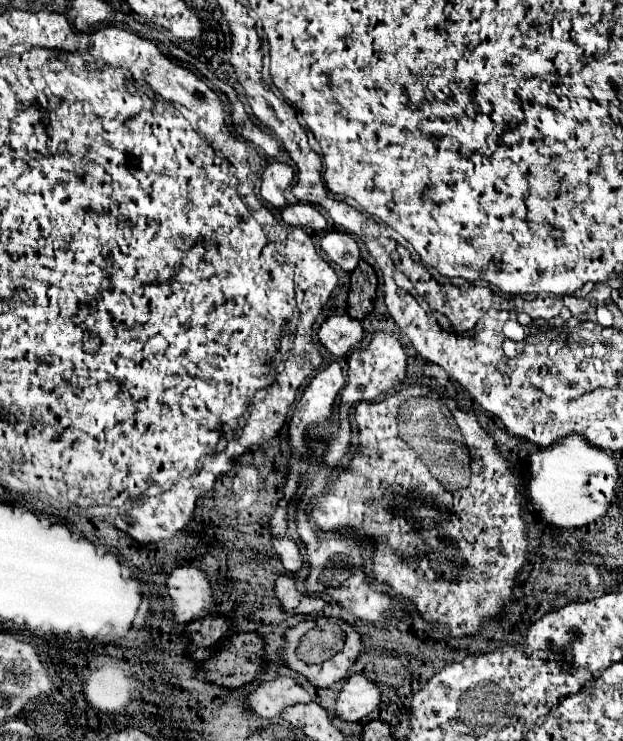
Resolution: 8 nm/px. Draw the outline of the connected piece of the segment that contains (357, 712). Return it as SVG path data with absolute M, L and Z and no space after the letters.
M355 673L345 679L333 715L343 721L357 723L365 715L377 711L379 703L381 703L381 689L373 681L369 681L363 673Z

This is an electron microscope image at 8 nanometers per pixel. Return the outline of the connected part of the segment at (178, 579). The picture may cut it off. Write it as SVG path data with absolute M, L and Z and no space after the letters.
M177 567L163 583L171 599L171 615L175 625L189 623L213 609L213 591L209 577L197 567Z

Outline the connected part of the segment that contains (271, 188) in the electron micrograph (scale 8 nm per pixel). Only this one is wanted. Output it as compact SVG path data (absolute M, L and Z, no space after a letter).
M271 161L261 175L261 197L273 207L281 209L285 205L285 189L293 181L293 169L285 163Z

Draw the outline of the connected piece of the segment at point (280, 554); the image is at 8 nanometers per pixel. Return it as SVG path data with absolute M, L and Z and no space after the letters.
M273 515L273 521L271 521L273 529L271 529L271 535L273 535L273 551L277 555L277 559L281 561L281 565L291 571L291 573L297 573L303 565L301 561L301 555L299 555L299 547L297 543L293 543L289 537L283 537L283 533L275 533L275 515Z

